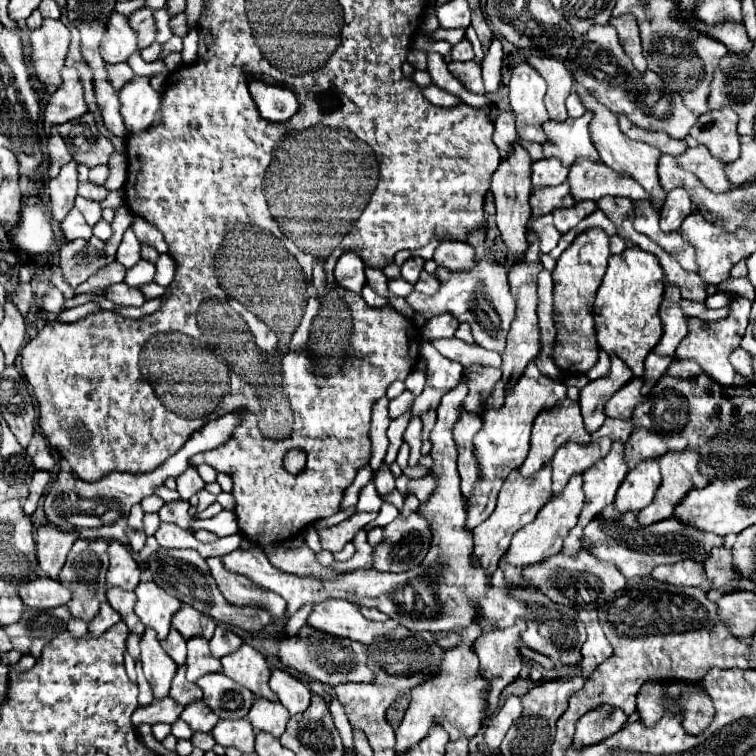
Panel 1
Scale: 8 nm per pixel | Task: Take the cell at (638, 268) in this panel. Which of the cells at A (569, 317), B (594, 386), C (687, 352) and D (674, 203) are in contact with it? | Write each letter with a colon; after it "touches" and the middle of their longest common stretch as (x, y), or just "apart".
A: touches (593, 303)
B: touches (624, 363)
C: apart
D: apart

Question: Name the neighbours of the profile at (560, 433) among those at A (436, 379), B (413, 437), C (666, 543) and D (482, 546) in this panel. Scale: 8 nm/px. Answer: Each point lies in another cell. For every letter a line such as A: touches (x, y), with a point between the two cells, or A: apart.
A: apart
B: apart
C: apart
D: touches (533, 473)

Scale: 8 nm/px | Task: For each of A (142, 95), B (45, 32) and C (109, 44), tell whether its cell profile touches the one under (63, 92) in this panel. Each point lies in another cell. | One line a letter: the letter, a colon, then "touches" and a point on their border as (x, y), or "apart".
A: apart
B: touches (60, 76)
C: apart

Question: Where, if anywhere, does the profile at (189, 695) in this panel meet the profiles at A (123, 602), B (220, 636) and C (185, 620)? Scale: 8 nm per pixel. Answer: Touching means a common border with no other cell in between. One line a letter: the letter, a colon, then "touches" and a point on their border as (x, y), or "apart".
A: apart
B: apart
C: apart

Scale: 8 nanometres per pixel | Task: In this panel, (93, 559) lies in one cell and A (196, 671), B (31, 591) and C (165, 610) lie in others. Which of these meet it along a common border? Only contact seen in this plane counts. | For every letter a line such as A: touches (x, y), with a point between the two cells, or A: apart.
A: apart
B: touches (68, 589)
C: apart

